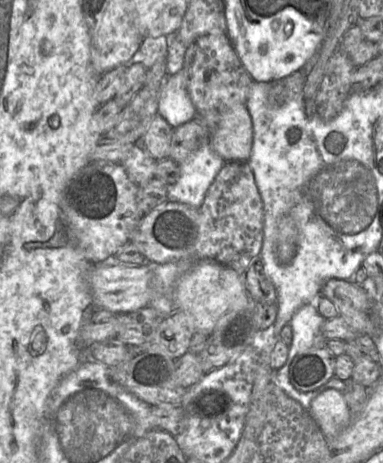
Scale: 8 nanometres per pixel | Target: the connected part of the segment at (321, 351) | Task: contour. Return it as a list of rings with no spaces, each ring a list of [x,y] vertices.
[[[327,347],[305,350],[291,363],[291,383],[302,392],[318,389],[335,376],[335,364],[336,356]]]

